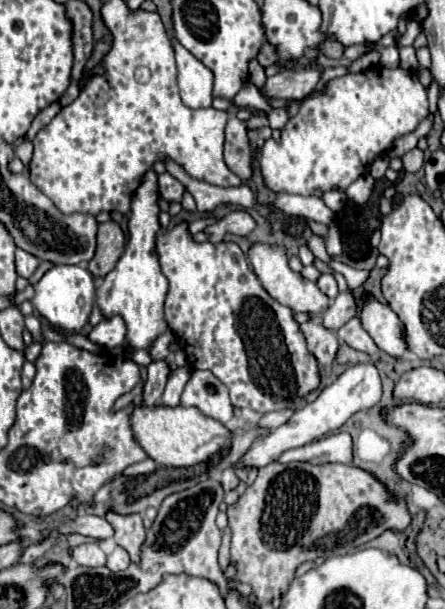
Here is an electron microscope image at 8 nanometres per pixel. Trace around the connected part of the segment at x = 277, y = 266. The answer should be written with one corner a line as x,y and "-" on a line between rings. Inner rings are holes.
252,244
248,250
248,262
254,270
254,274
258,276
258,280
262,282
264,290
278,300
280,304
292,308
294,312
308,312
312,316
320,316
322,310
328,306
328,296
310,280
306,280
302,274
292,272
288,266
288,256
286,256
286,248
284,246
270,246
270,244

